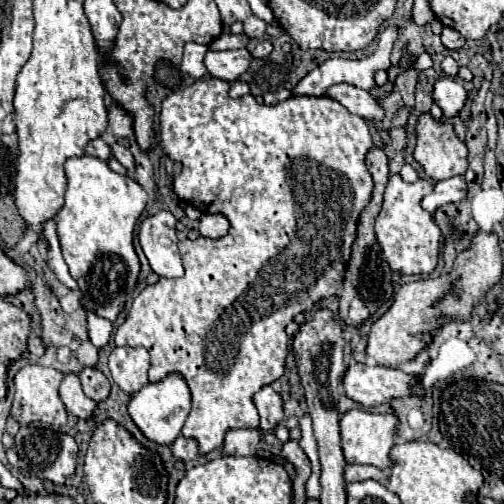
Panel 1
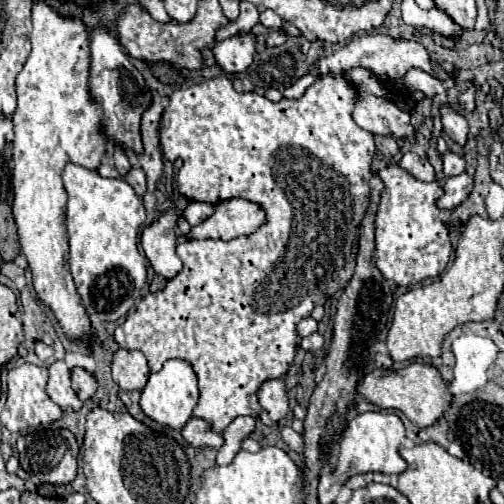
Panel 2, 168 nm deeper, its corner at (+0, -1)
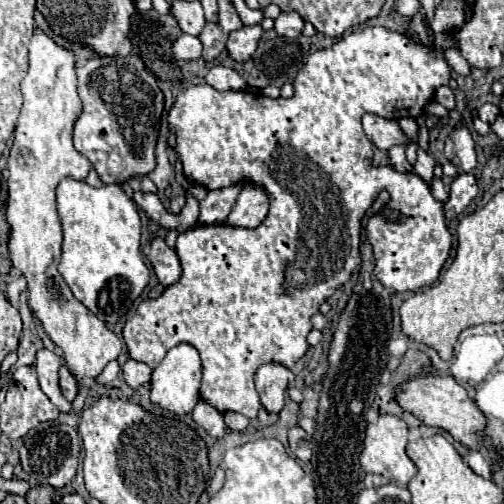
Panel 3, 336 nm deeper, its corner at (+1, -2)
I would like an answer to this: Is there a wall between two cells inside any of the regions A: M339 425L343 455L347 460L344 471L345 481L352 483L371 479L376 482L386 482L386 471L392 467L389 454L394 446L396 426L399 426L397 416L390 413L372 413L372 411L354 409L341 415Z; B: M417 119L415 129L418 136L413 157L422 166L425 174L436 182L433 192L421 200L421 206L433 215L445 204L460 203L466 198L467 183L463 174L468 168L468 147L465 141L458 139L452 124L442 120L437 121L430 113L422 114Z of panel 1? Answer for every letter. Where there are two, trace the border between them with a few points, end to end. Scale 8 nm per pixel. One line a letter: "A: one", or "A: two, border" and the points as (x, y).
A: two, border (347, 464), (374, 465), (385, 471)
B: two, border (462, 175), (452, 175), (446, 179), (435, 181)

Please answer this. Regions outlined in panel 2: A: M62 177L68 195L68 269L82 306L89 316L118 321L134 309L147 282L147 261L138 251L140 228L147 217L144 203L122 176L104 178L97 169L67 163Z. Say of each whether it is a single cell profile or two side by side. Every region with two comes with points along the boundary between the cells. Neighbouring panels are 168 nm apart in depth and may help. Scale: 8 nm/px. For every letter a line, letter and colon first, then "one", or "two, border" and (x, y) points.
A: one

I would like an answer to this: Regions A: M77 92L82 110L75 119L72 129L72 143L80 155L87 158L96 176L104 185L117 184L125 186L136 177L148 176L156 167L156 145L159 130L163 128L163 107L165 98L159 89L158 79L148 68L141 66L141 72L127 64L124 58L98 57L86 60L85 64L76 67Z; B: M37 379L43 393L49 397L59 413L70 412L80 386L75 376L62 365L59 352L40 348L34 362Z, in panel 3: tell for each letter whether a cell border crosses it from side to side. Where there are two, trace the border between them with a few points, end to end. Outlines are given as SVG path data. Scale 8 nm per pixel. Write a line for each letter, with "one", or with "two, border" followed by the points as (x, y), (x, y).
A: one
B: two, border (62, 365), (57, 372), (58, 388), (63, 397), (71, 402)

